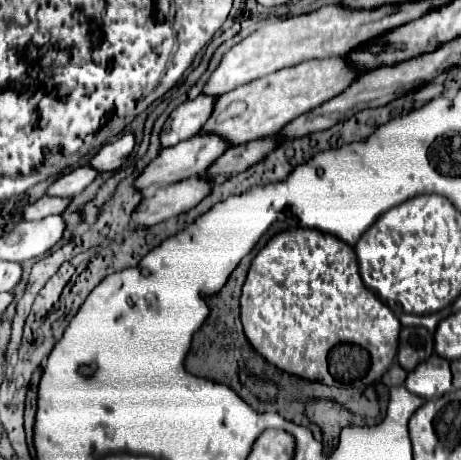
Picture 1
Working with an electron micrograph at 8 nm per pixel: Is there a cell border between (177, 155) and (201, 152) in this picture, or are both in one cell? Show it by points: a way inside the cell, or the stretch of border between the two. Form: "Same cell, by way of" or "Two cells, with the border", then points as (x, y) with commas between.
Same cell, by way of (196, 167), (202, 158)

